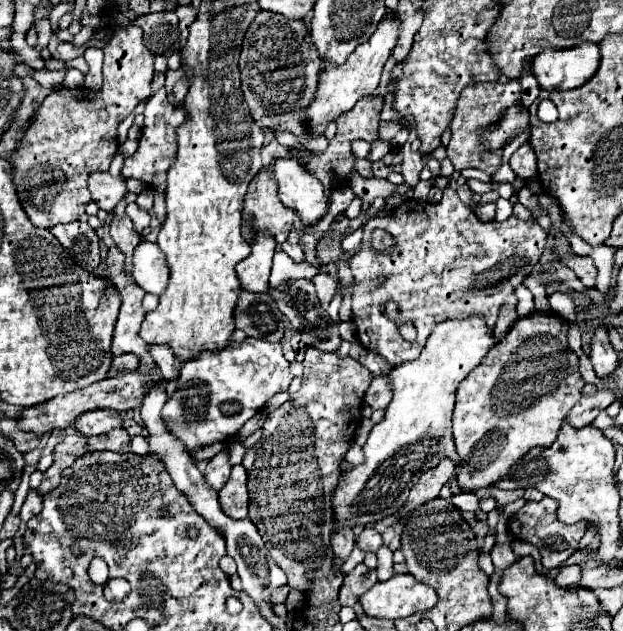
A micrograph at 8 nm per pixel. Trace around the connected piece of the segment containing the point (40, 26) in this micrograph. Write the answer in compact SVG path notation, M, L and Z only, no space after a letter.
M40 19L40 21L36 21L36 33L38 33L38 43L34 45L34 49L40 53L40 51L48 45L48 39L50 39L50 33L52 33L52 29L50 29L50 21L48 21L48 19Z

